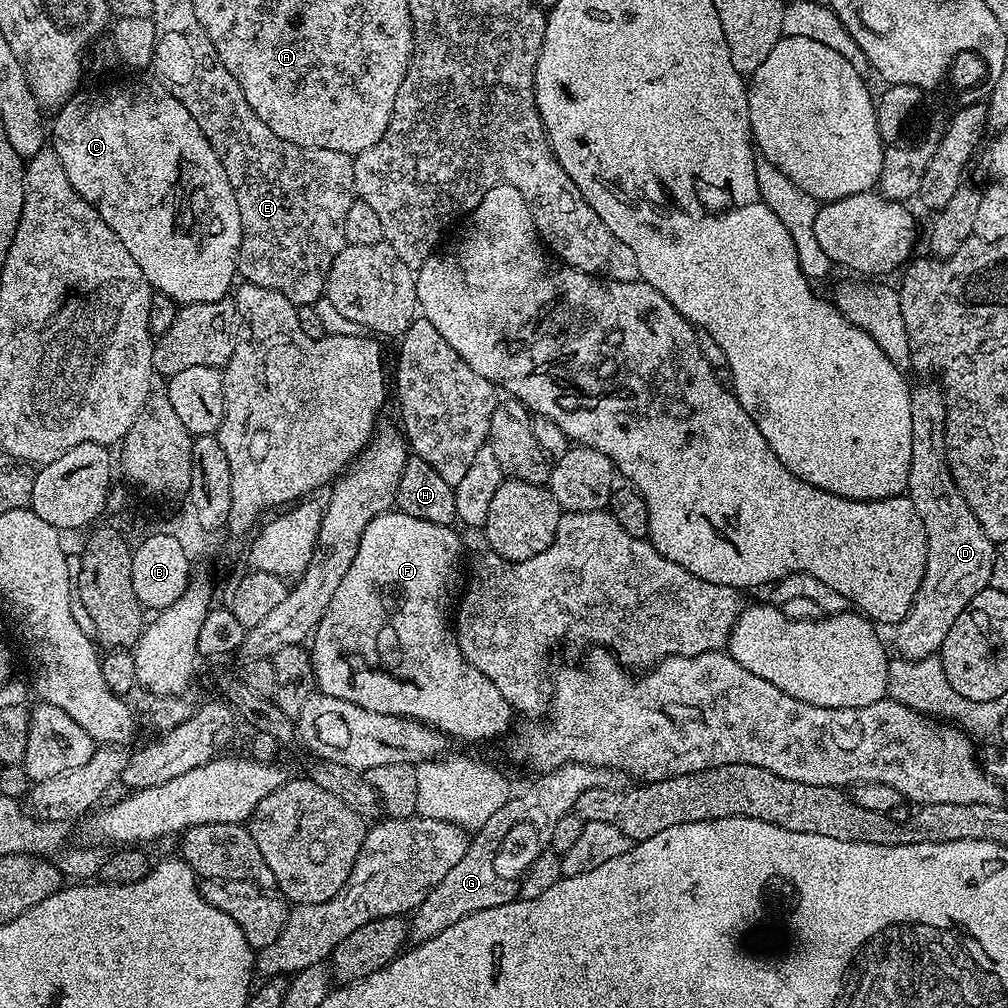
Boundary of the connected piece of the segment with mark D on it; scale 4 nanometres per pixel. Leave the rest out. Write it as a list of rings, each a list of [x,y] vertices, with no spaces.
[[[935,383],[915,385],[912,388],[910,402],[910,430],[912,445],[910,446],[910,474],[906,494],[914,502],[914,510],[918,510],[918,518],[922,518],[922,526],[926,526],[928,553],[926,554],[926,570],[922,582],[918,586],[918,594],[914,594],[910,610],[906,618],[895,625],[896,648],[901,657],[907,660],[926,659],[939,653],[942,642],[946,642],[946,634],[950,634],[950,626],[954,626],[954,618],[968,608],[970,598],[989,587],[992,582],[992,563],[996,557],[994,542],[982,530],[978,518],[969,510],[966,498],[957,491],[953,480],[948,479],[943,466],[943,449],[941,439],[946,434],[946,416],[948,411],[944,405],[943,391]]]

